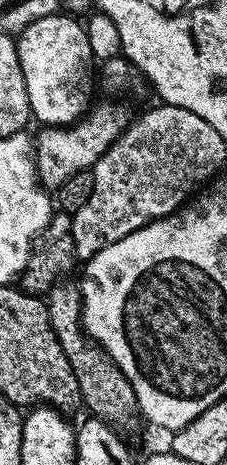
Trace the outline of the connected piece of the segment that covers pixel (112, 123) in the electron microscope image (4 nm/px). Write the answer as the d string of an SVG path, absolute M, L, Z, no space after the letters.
M107 100L99 107L96 105L86 116L69 126L43 126L40 134L33 138L35 169L39 172L39 181L47 188L58 188L69 176L82 170L95 167L97 160L122 136L129 125L127 110L122 101Z

